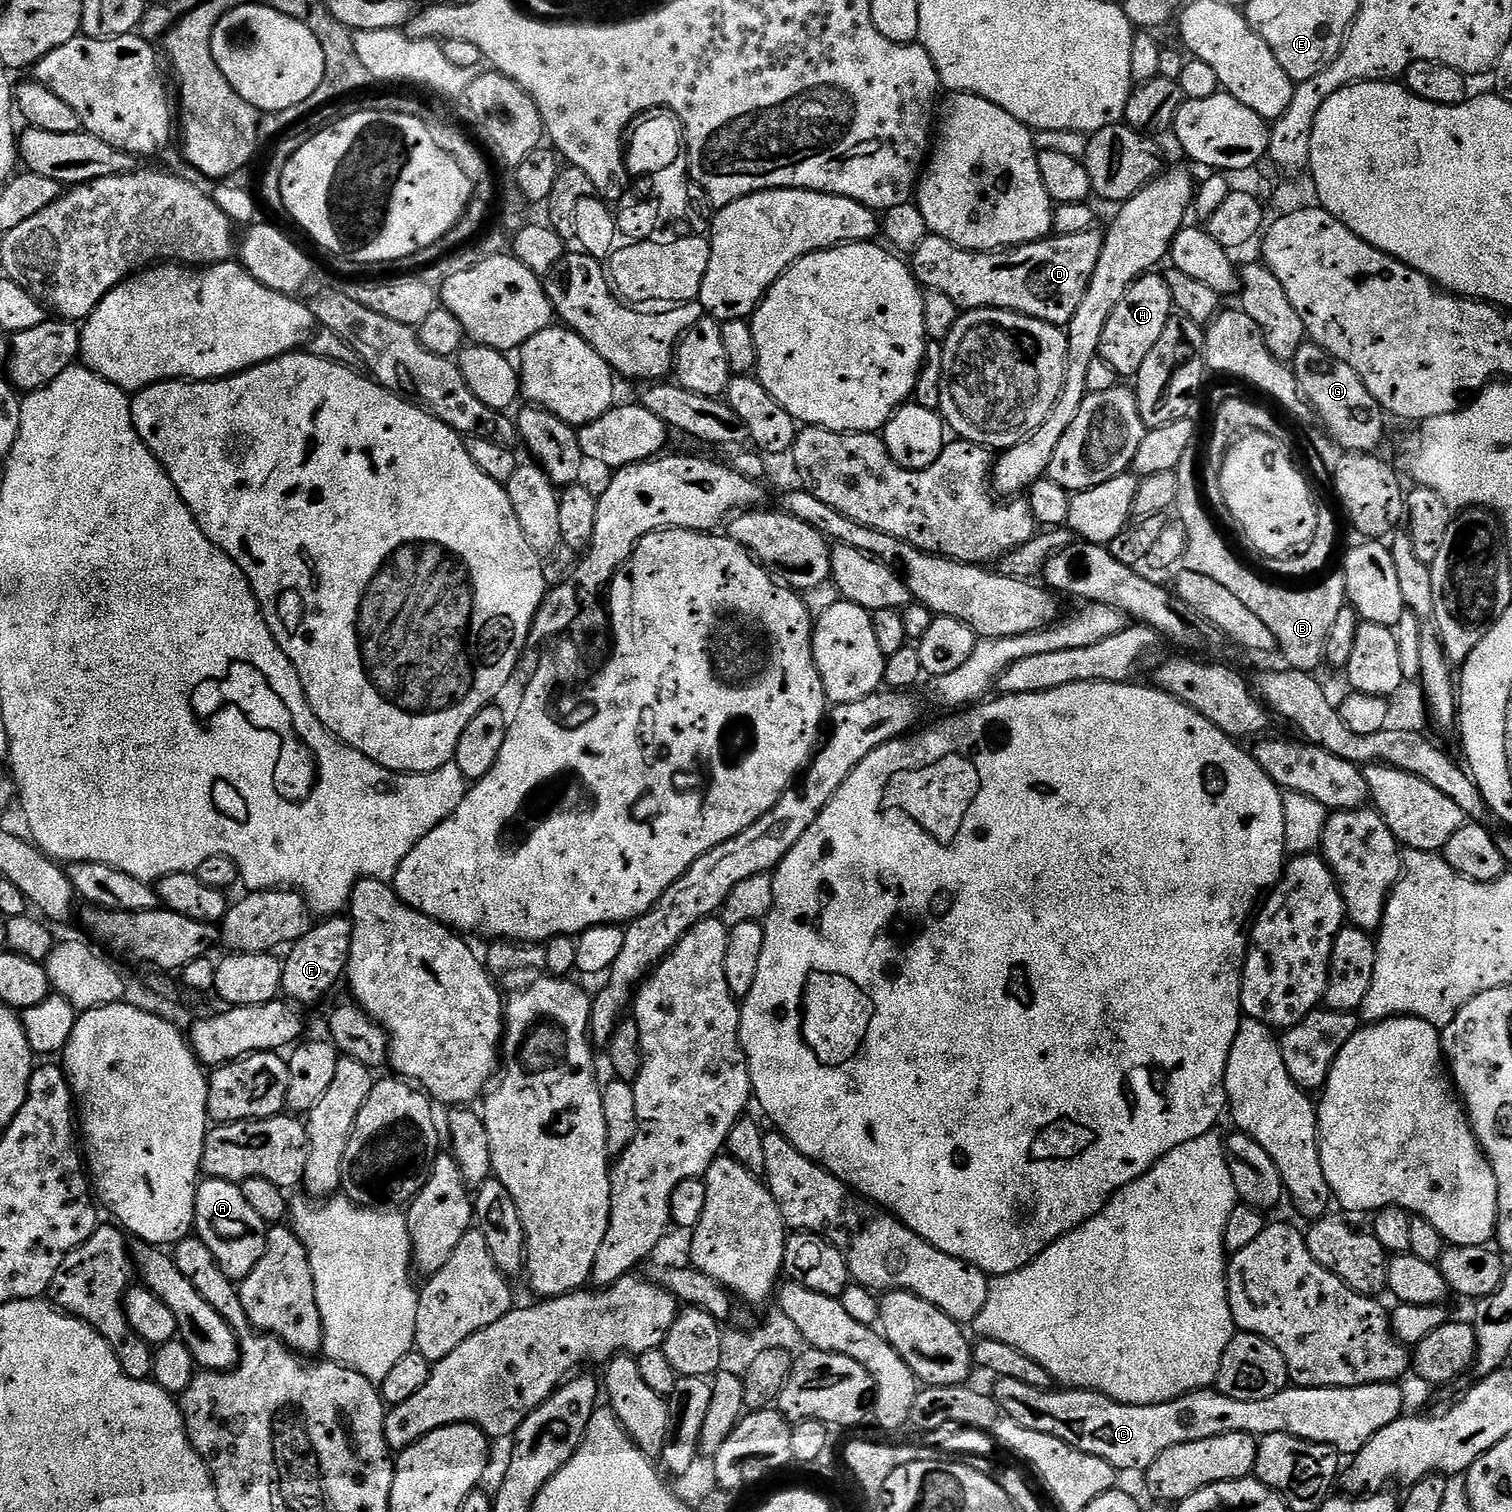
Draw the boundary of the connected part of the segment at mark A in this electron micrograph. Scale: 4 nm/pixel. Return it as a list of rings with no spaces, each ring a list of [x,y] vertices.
[[[204,1178],[196,1186],[195,1235],[206,1242],[206,1250],[214,1254],[216,1265],[234,1282],[247,1278],[250,1270],[258,1266],[258,1258],[266,1254],[266,1238],[269,1225],[258,1218],[256,1211],[246,1203],[239,1184],[228,1180]]]

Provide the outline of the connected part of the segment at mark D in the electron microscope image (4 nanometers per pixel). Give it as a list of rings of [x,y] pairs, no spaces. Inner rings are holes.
[[[1093,230],[1069,236],[1053,234],[1032,244],[1017,244],[1015,248],[994,252],[971,252],[946,242],[946,238],[929,234],[922,246],[910,253],[910,267],[917,284],[925,289],[942,290],[942,294],[948,295],[962,310],[1001,308],[1038,318],[1047,324],[1067,326],[1086,294],[1086,286],[1090,286],[1090,278],[1094,274],[1094,266],[1098,266],[1098,254],[1102,254],[1103,245],[1104,232]]]

